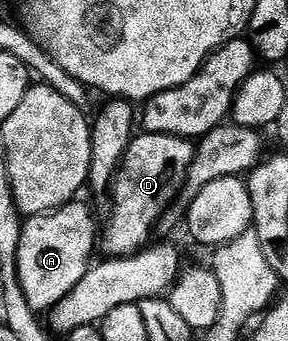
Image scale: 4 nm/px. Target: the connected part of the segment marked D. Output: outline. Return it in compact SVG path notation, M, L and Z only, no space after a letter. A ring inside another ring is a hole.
M145 132L133 136L124 156L124 162L120 164L120 171L116 174L116 184L112 187L110 198L112 214L108 217L108 226L105 229L103 226L102 229L102 249L104 245L105 251L108 252L105 254L109 258L132 257L153 240L156 224L175 201L176 195L182 191L192 166L192 160L195 158L196 145L187 137L171 137Z

